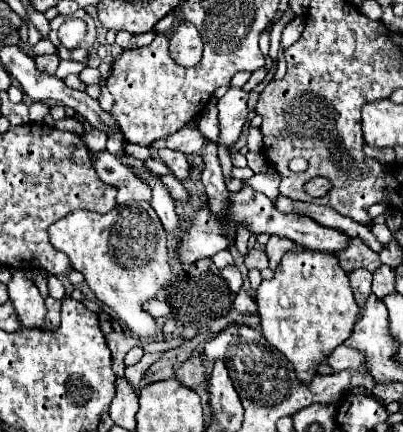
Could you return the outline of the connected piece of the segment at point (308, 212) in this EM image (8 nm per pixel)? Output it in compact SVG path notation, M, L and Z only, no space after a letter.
M277 196L275 208L281 210L281 212L309 216L309 218L313 218L315 222L319 222L323 226L337 228L337 230L341 230L345 234L351 234L351 238L361 238L375 252L379 252L383 248L383 244L371 234L371 228L369 226L361 226L361 224L353 222L351 218L345 218L345 216L337 214L333 208L329 208L329 206L317 206L317 204L297 202L297 200L291 200L291 198L285 198L285 196Z

